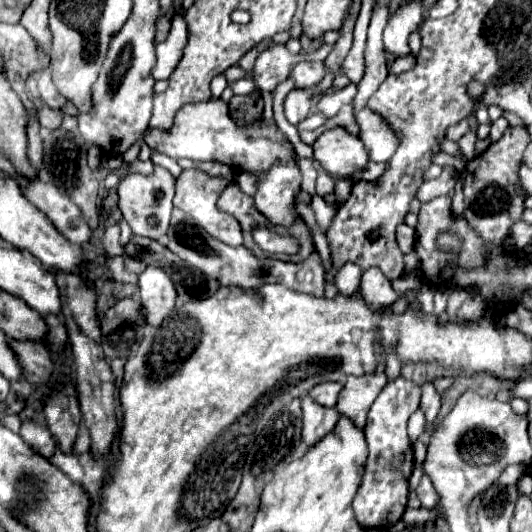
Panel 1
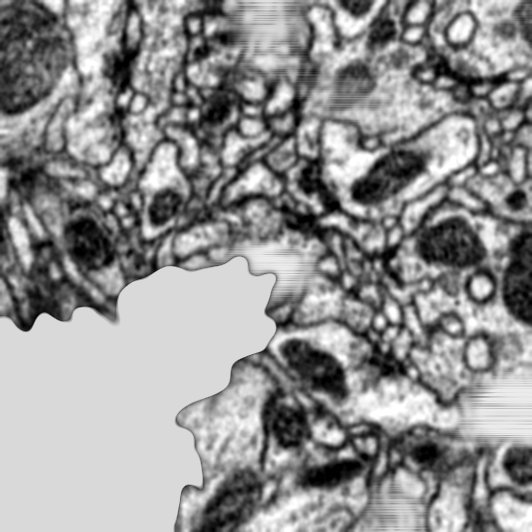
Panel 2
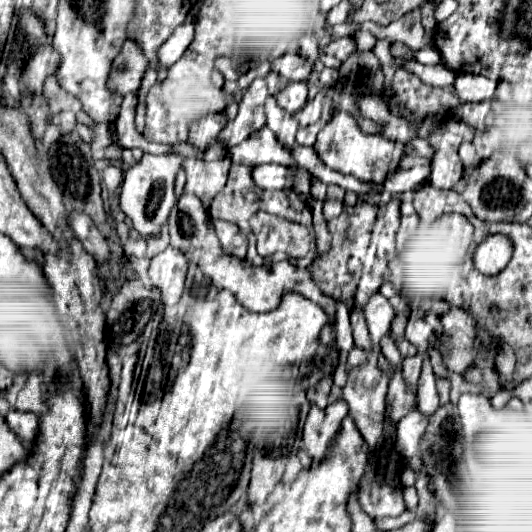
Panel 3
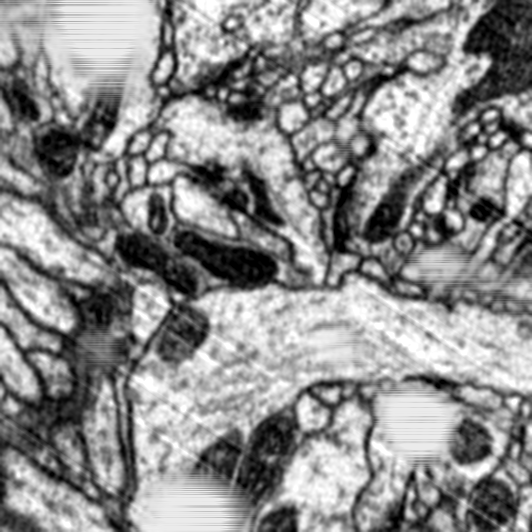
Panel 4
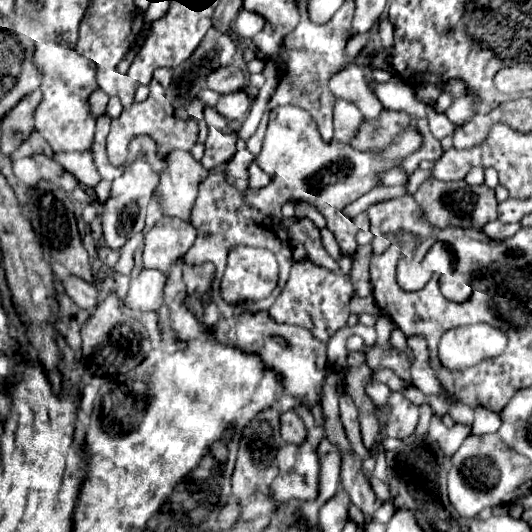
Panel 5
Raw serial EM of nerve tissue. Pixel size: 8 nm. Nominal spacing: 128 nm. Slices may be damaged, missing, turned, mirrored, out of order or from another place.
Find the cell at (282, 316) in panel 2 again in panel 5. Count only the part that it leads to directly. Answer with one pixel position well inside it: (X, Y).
(218, 202)

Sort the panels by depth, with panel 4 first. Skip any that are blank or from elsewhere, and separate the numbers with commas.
4, 1, 3, 5, 2

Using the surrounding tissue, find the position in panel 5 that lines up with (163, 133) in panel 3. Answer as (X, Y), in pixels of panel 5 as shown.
(130, 165)

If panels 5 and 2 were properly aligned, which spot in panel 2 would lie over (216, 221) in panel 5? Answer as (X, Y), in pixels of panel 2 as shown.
(241, 225)

